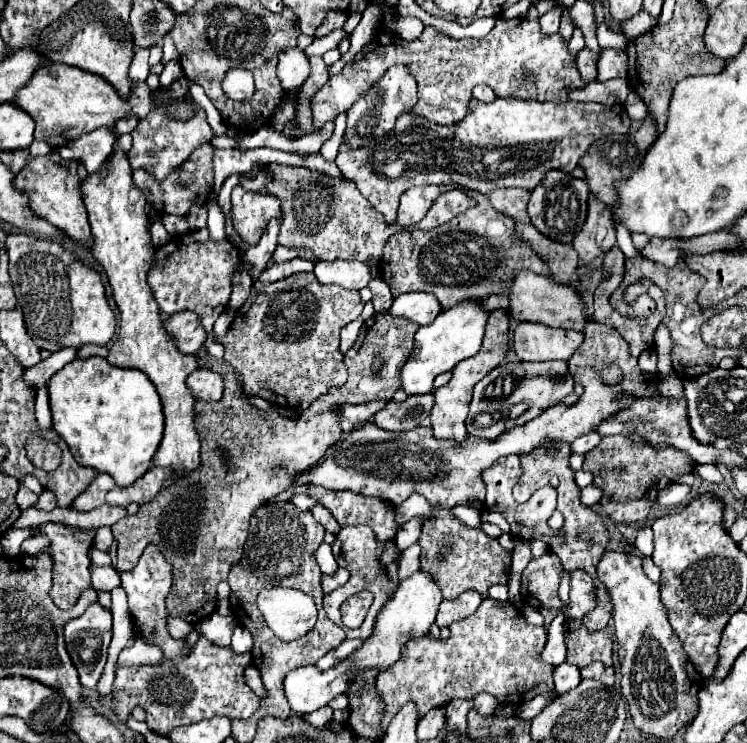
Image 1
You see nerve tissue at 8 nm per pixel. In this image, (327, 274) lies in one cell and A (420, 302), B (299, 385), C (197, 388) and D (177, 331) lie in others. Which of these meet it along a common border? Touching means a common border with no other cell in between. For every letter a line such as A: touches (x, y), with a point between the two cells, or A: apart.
A: apart
B: touches (332, 284)
C: apart
D: apart

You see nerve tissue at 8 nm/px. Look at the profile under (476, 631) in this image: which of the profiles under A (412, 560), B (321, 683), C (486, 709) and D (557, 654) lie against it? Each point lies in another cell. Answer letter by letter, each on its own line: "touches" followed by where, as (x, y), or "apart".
A: apart
B: touches (404, 651)
C: touches (489, 695)
D: touches (542, 650)

